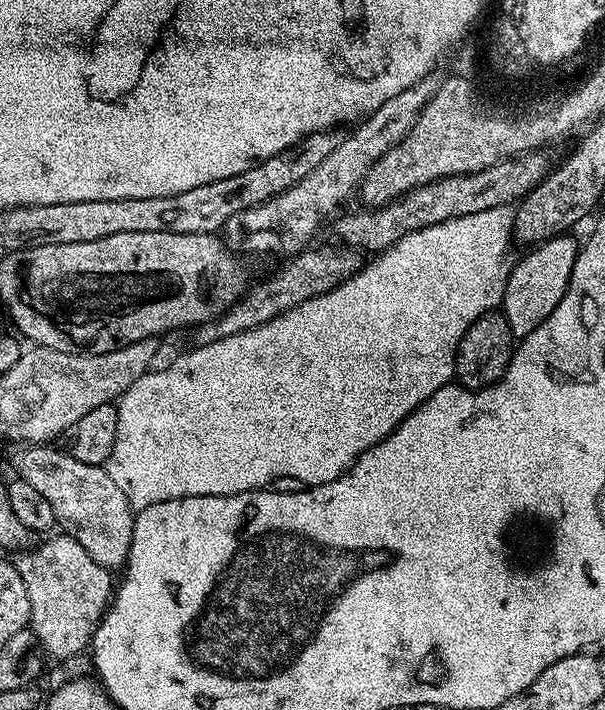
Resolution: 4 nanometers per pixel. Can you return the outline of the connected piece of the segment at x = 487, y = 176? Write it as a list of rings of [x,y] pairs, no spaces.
[[[537,150],[511,156],[494,166],[486,166],[486,170],[432,180],[402,194],[397,200],[391,200],[382,208],[365,207],[364,212],[348,212],[336,224],[336,236],[340,239],[337,241],[344,246],[361,244],[372,254],[379,254],[406,234],[426,226],[438,226],[438,222],[446,222],[450,218],[466,218],[466,214],[482,214],[491,208],[515,205],[548,175],[550,163],[544,155],[543,151]]]

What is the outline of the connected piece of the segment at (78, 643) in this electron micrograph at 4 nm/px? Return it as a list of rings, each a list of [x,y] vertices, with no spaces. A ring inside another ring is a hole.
[[[65,534],[56,535],[33,552],[21,551],[14,563],[26,584],[26,598],[30,600],[28,623],[37,645],[47,655],[49,652],[60,660],[68,660],[91,645],[96,627],[114,595],[114,580],[112,584],[113,573],[94,562],[78,541]]]

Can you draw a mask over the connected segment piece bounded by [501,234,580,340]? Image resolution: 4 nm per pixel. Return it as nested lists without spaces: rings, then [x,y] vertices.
[[[553,236],[531,249],[526,258],[513,265],[501,304],[513,337],[523,339],[557,308],[566,286],[569,285],[570,274],[573,273],[574,262],[579,252],[579,241],[575,241],[571,236]]]

